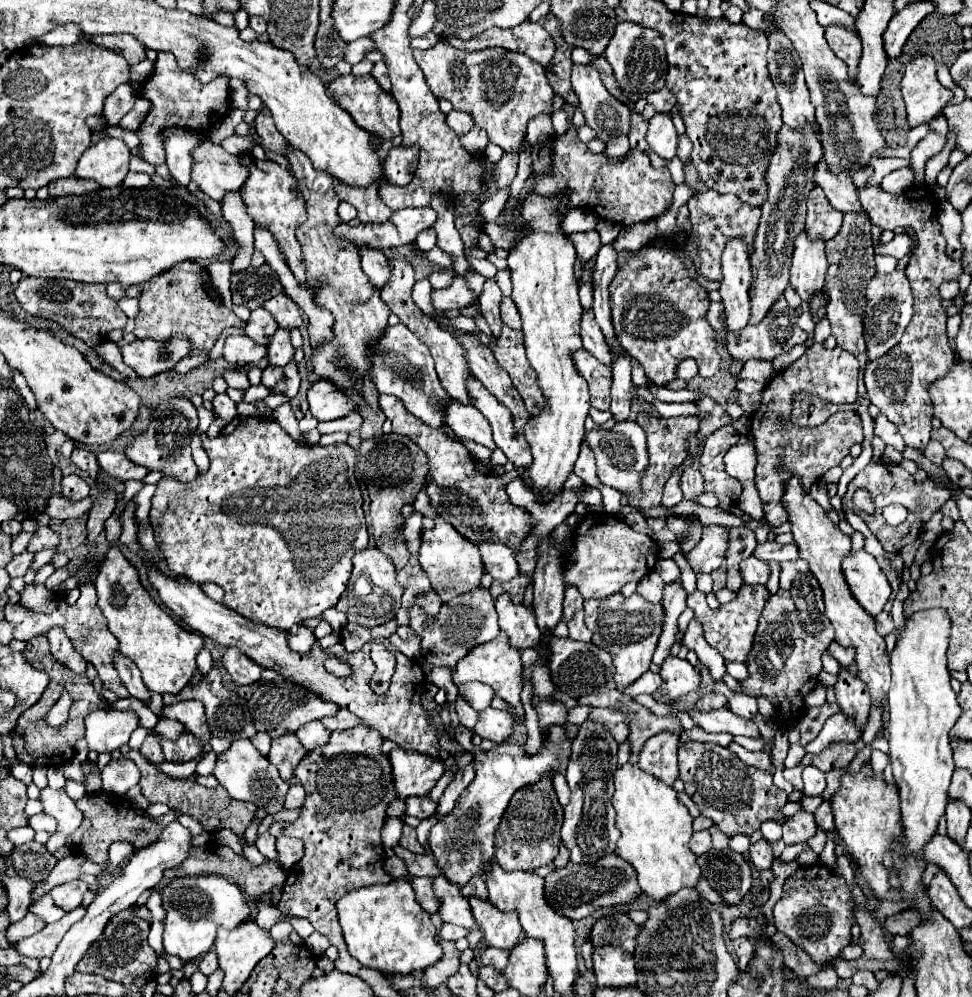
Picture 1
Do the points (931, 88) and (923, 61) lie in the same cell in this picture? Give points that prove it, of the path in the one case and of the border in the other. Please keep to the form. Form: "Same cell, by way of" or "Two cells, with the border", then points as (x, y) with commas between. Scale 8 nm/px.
Same cell, by way of (924, 75)

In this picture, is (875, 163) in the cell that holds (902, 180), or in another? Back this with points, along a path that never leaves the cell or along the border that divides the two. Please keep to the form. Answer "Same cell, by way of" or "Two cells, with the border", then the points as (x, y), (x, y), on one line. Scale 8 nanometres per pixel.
Two cells, with the border (881, 185), (882, 180), (888, 174), (890, 174), (890, 172), (894, 172), (894, 170), (899, 170), (900, 168), (906, 168), (906, 166), (910, 165)

